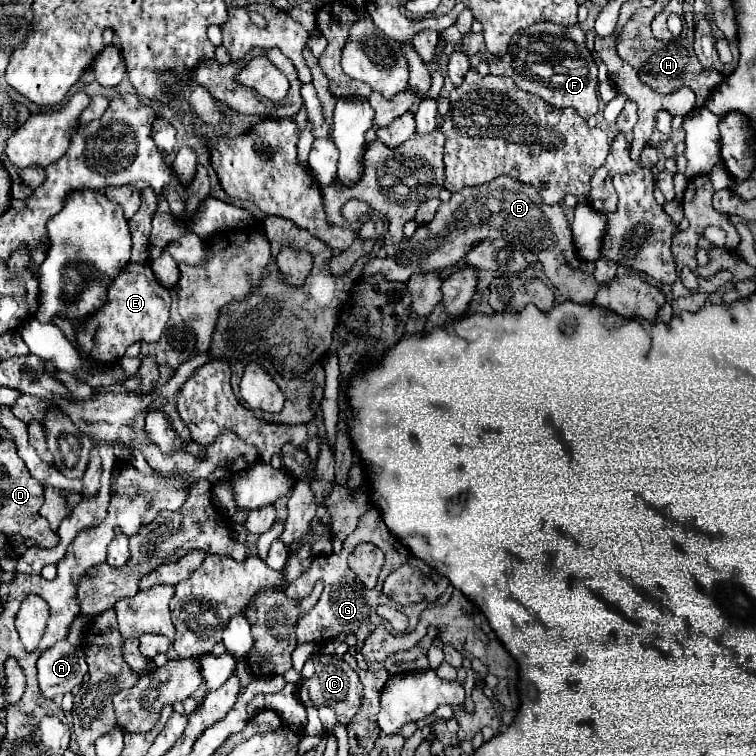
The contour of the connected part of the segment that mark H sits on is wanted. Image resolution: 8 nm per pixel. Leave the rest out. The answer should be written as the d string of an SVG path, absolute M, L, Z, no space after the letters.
M638 9L632 19L624 25L624 29L618 33L616 37L616 47L618 47L618 53L622 55L624 61L628 61L632 67L640 70L640 80L643 83L648 83L654 91L664 91L664 93L672 93L674 89L678 87L690 87L694 93L696 93L696 99L698 99L698 107L704 105L704 101L708 99L710 91L724 81L724 75L720 71L714 71L714 69L704 69L698 61L698 57L694 55L694 49L692 49L692 37L686 37L682 39L680 43L664 43L664 41L658 41L652 31L650 31L650 23L652 19L656 17L658 13L654 13L654 9Z

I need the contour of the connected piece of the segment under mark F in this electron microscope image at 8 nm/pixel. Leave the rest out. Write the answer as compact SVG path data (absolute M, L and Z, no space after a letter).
M536 23L524 29L524 39L516 43L504 57L490 61L492 75L506 75L528 93L542 97L552 107L572 107L580 117L588 119L598 111L598 67L586 47L586 33L580 25L560 27L552 23Z

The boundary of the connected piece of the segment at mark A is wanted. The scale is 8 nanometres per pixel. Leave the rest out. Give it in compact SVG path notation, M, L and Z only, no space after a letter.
M60 641L44 655L38 663L38 681L44 697L52 699L56 695L70 693L76 685L82 683L82 677L88 673L84 651L72 647L68 641Z

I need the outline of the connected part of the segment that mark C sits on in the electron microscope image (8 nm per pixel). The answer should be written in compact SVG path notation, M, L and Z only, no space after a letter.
M314 655L314 665L316 665L314 677L302 679L298 685L300 701L304 705L314 705L314 707L328 705L336 711L338 723L348 725L362 705L362 683L358 675L352 671L352 667L344 659L338 659L332 655Z

